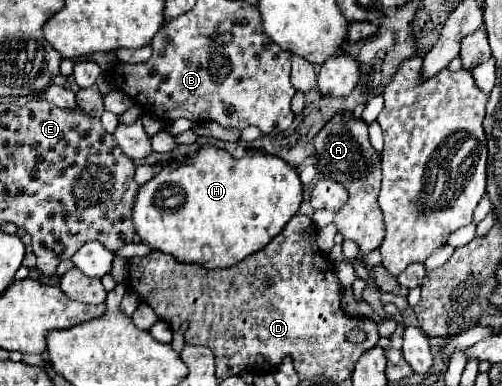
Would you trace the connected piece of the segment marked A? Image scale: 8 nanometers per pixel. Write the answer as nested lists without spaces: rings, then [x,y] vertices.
[[[338,114],[334,116],[314,138],[314,148],[318,156],[318,170],[344,184],[350,192],[348,202],[336,212],[334,224],[344,240],[352,240],[358,244],[358,262],[382,246],[384,240],[384,220],[378,206],[378,192],[380,192],[380,154],[372,148],[368,140],[368,126],[354,116]]]

